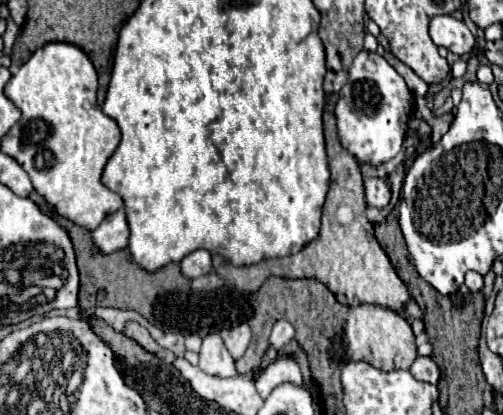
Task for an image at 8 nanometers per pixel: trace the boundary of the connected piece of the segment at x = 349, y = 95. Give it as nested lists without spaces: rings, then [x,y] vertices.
[[[360,51],[354,57],[348,71],[348,81],[340,91],[334,111],[338,121],[338,137],[344,149],[348,149],[358,161],[366,161],[374,167],[392,159],[402,149],[412,101],[414,95],[406,87],[404,79],[384,57],[370,51]]]

